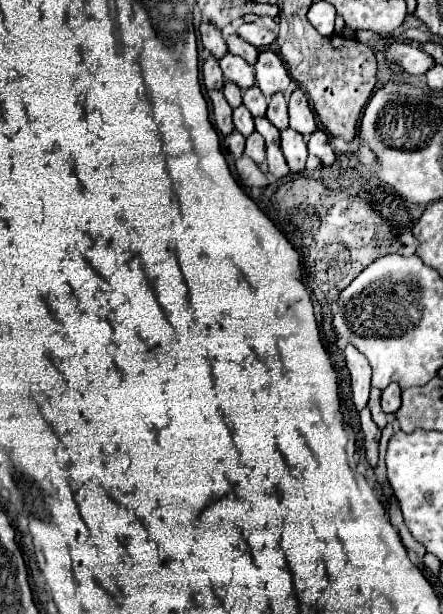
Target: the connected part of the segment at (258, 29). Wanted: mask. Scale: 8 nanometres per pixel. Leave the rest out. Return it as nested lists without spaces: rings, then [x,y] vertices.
[[[243,24],[237,32],[239,32],[239,36],[243,36],[243,40],[251,42],[255,48],[269,46],[277,38],[277,34],[273,30],[267,30],[259,24]]]

